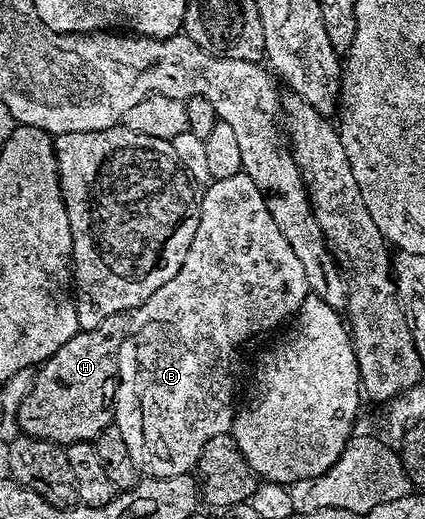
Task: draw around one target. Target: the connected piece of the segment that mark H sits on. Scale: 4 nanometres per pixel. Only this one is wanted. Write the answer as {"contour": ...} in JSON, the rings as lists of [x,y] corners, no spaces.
{"contour":[[[117,311],[99,321],[82,323],[61,345],[35,362],[33,386],[21,401],[17,411],[17,425],[21,434],[29,437],[46,437],[50,441],[71,443],[74,441],[92,441],[100,432],[109,428],[114,421],[116,403],[116,383],[122,367],[122,335],[126,317]]]}

